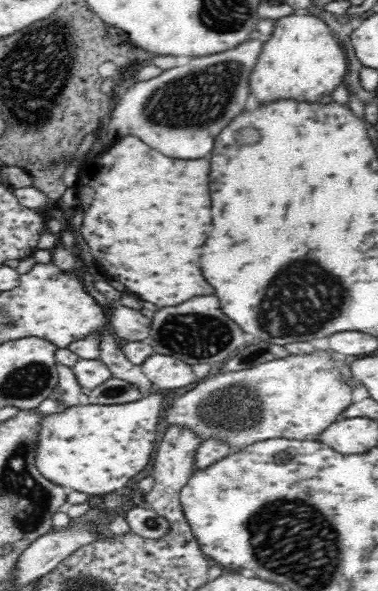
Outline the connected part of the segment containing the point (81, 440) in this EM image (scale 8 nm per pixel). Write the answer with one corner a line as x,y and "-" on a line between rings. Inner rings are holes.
156,388
135,402
75,405
43,416
37,424
37,471
57,486
85,494
109,494
125,488
151,462
161,404
169,394
173,391

